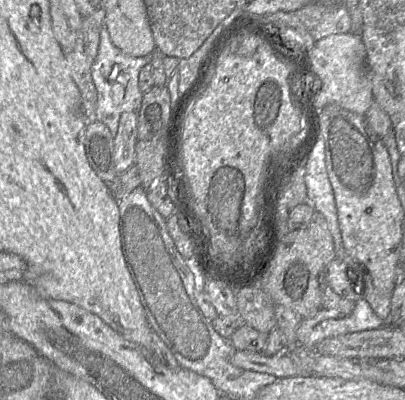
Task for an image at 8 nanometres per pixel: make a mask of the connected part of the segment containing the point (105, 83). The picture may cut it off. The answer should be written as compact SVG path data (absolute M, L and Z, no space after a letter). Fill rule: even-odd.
M102 27L98 53L92 65L92 78L97 90L97 120L109 128L113 138L117 135L122 114L138 113L141 108L144 93L139 87L139 74L150 62L152 62L151 55L135 57L123 53L112 43L107 28Z

